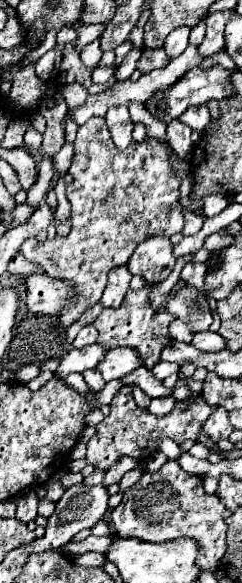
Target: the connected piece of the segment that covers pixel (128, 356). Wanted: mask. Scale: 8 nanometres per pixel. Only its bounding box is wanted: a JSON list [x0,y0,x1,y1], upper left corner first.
[97,348,143,382]

